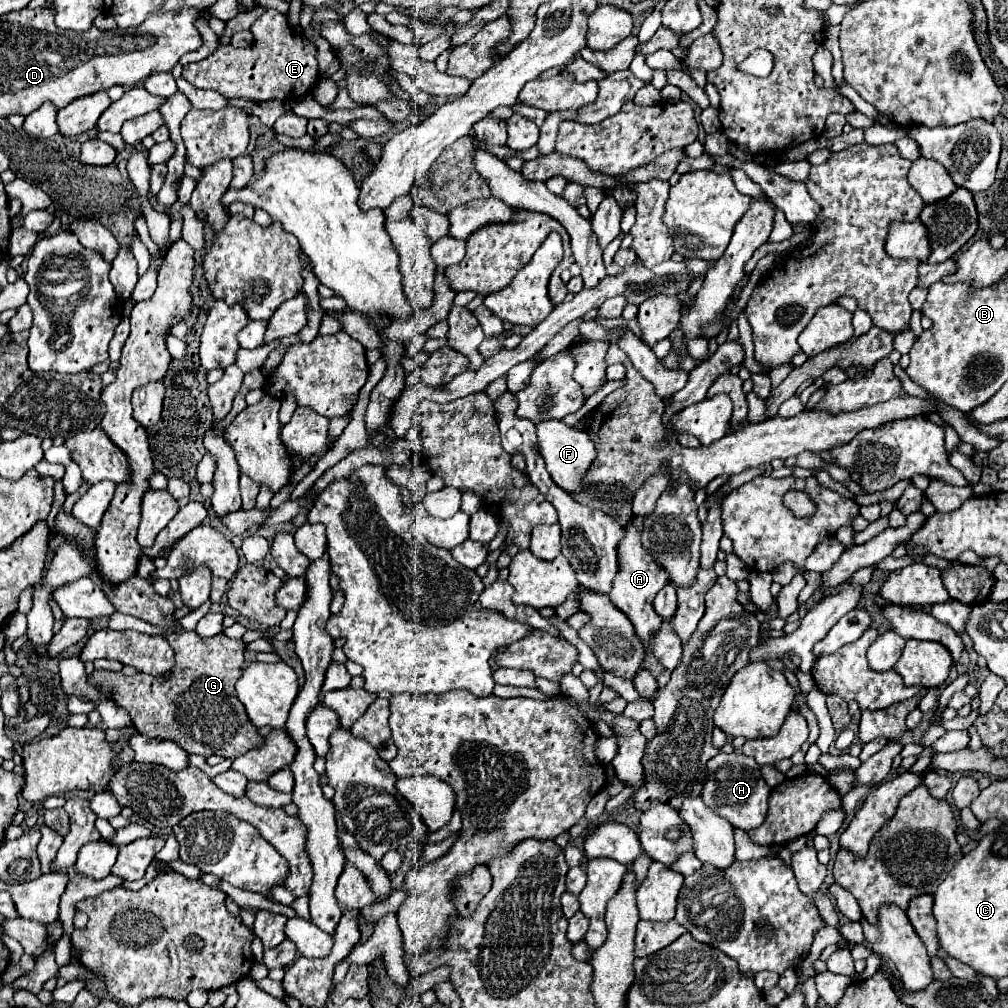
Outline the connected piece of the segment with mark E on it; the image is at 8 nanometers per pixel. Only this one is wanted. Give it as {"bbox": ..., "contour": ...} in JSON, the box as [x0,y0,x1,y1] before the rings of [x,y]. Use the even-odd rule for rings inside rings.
{"bbox":[182,9,318,101],"contour":[[[266,9],[250,27],[254,45],[248,49],[220,47],[198,63],[188,63],[182,69],[182,77],[198,89],[212,89],[224,97],[244,97],[250,101],[294,101],[304,97],[318,83],[316,45],[306,37],[300,37],[290,27],[288,19],[276,9]]]}

